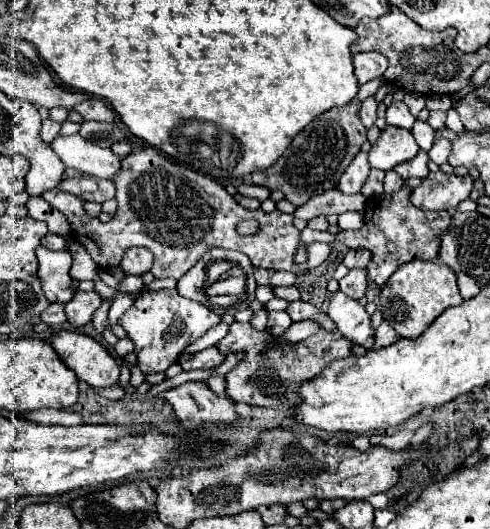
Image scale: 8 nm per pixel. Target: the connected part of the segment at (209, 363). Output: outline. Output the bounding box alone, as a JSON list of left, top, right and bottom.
[179,347,225,371]

